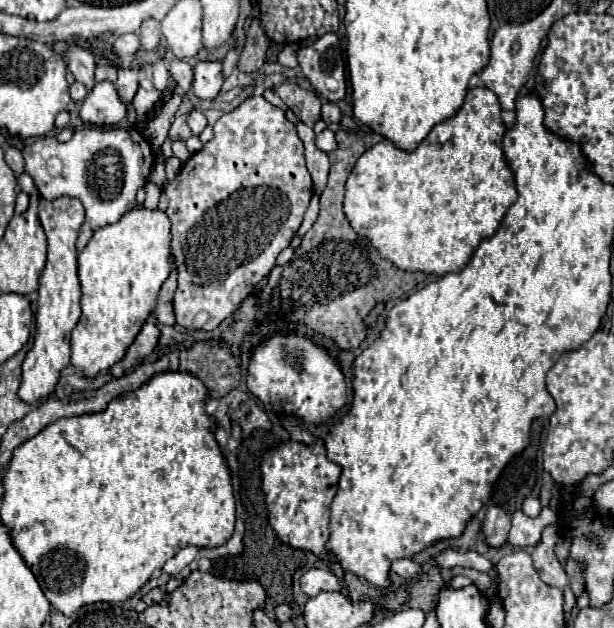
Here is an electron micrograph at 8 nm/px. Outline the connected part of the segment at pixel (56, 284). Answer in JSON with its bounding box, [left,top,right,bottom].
[17,172,85,404]

